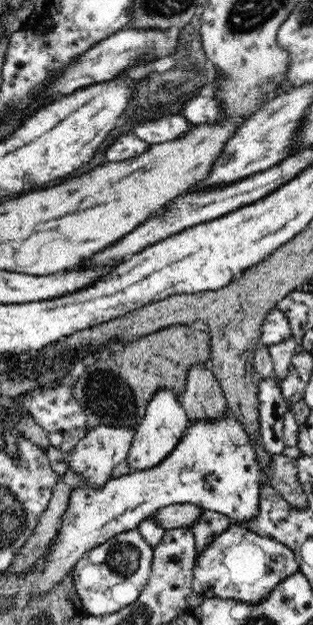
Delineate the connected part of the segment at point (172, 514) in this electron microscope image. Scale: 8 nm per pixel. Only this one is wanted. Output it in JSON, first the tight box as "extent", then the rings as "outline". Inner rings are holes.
{"extent":[152,503,203,530],"outline":[[[178,503],[162,507],[152,515],[152,520],[156,520],[164,530],[174,530],[177,528],[192,528],[202,517],[203,509],[190,503]]]}

